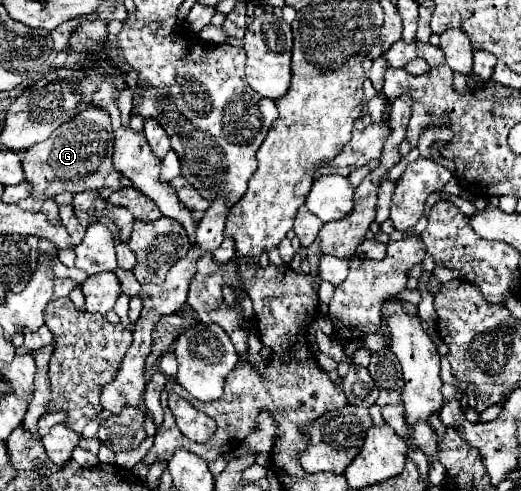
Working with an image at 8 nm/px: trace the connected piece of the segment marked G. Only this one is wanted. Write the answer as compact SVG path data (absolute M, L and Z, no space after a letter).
M88 106L86 110L76 114L72 120L62 124L48 140L24 150L22 168L26 180L32 184L32 196L20 200L18 206L24 210L38 212L46 198L62 192L80 194L92 190L100 194L100 198L104 200L110 194L118 192L122 188L120 184L122 174L112 164L112 142L114 142L114 132L110 124L110 114L106 110Z

